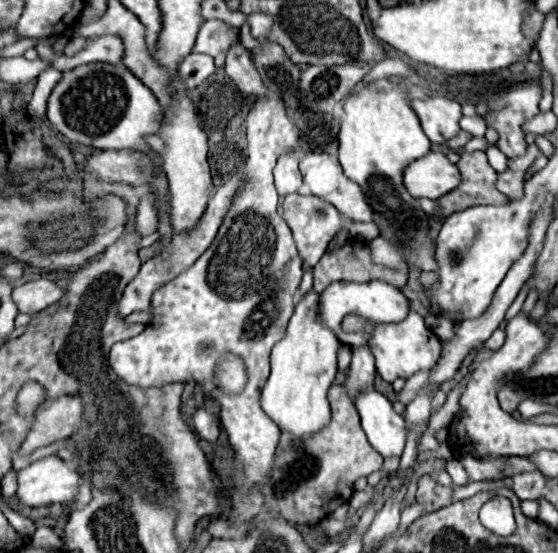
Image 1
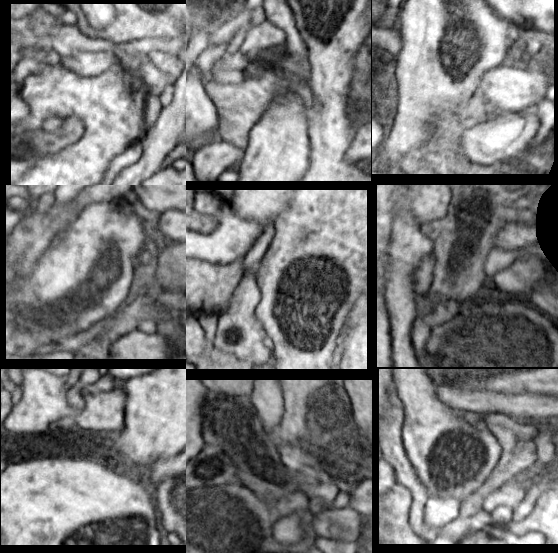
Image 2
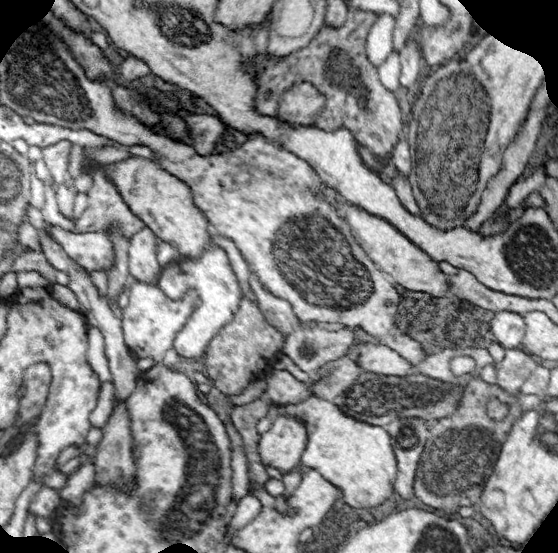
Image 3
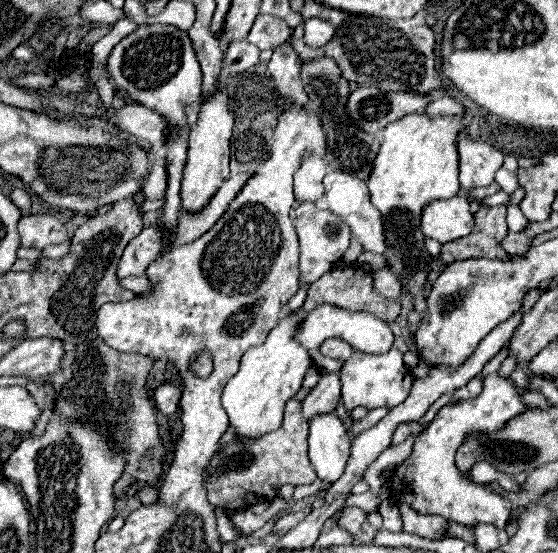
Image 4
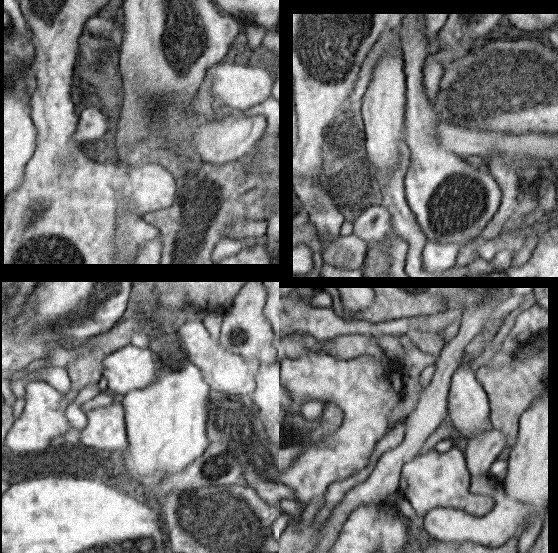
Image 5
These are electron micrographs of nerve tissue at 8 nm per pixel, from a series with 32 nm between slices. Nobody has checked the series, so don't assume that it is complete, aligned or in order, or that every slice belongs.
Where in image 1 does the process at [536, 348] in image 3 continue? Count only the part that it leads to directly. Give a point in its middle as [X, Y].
[142, 3]

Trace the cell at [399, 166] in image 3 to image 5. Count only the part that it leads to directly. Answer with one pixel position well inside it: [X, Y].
[445, 57]

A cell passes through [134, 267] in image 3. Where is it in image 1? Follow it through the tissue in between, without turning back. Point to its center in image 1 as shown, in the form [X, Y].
[362, 367]

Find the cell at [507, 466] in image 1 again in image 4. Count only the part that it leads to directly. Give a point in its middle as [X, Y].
[461, 532]

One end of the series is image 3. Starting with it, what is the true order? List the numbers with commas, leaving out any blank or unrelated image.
3, 2, 5, 4, 1

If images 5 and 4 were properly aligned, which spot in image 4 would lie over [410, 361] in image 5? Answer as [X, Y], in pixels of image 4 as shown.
[377, 502]

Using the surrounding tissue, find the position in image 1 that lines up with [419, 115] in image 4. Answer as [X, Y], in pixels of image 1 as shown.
[367, 81]

